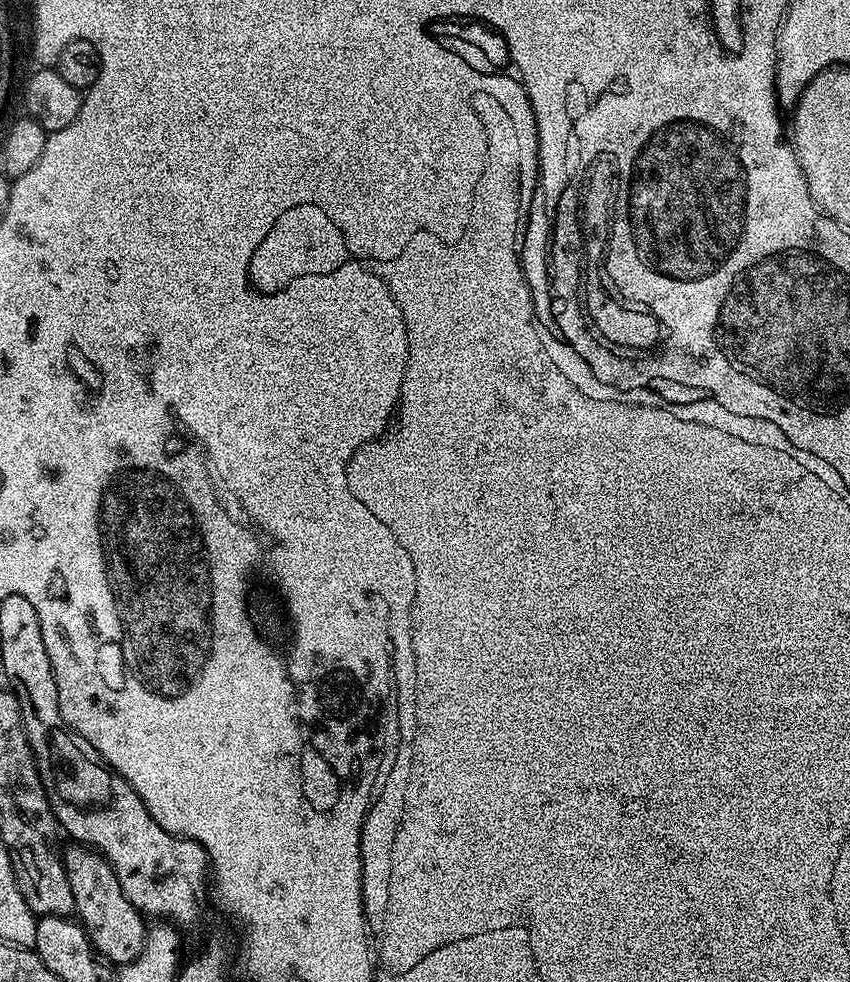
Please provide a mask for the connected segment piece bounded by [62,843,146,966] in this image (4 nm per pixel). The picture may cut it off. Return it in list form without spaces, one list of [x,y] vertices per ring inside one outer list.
[[[73,843],[62,852],[66,878],[74,894],[75,919],[86,930],[89,942],[101,957],[113,960],[116,966],[134,962],[142,954],[146,935],[146,920],[135,906],[122,894],[118,874],[95,848]]]

